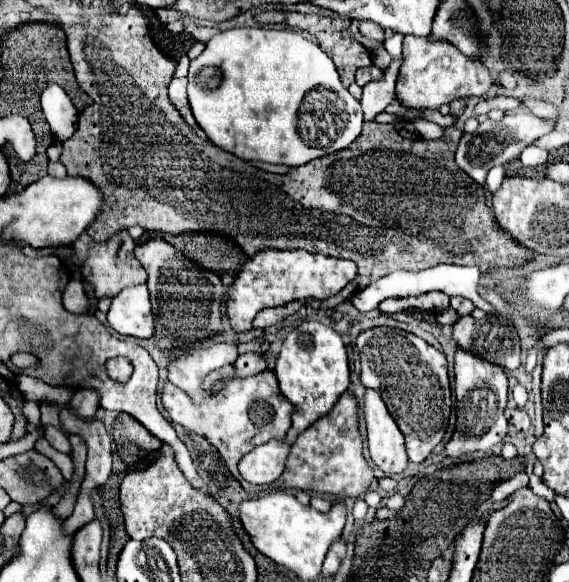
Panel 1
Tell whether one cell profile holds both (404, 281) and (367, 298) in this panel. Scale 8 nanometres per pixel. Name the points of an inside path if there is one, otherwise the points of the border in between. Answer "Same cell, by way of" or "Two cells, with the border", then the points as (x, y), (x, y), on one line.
Same cell, by way of (385, 290)

